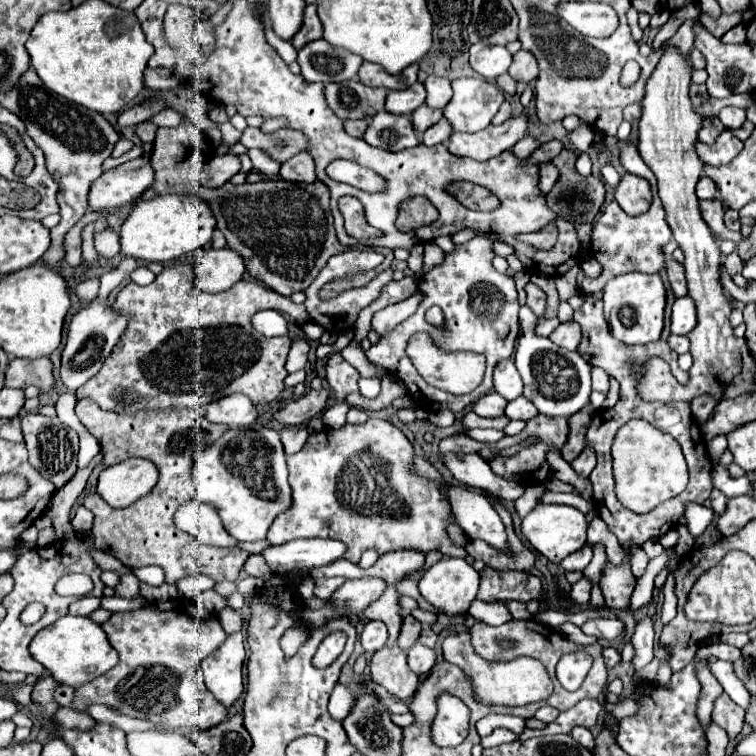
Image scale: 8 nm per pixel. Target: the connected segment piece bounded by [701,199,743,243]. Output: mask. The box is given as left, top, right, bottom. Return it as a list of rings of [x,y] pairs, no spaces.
[[[709,199],[709,201],[701,201],[701,215],[707,221],[709,229],[719,237],[719,239],[731,239],[735,243],[739,243],[743,237],[739,231],[731,231],[725,227],[723,223],[723,203],[719,199]]]

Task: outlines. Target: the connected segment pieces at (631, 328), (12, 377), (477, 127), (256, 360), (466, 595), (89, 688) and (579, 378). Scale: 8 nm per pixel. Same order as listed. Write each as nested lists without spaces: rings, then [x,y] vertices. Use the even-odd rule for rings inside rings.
[[[625,273],[609,279],[609,283],[603,289],[603,303],[605,303],[605,319],[611,327],[611,335],[627,345],[645,345],[657,341],[665,325],[663,323],[665,297],[667,297],[667,289],[661,275]]]
[[[49,357],[41,359],[13,359],[9,363],[5,381],[9,387],[25,389],[29,385],[41,387],[43,393],[51,391],[55,387],[55,377],[53,377],[53,363]]]
[[[461,77],[451,85],[453,99],[443,111],[455,131],[475,133],[485,129],[505,101],[503,91],[481,77]]]
[[[181,263],[181,265],[175,265],[175,267],[165,267],[161,275],[155,277],[155,281],[151,285],[135,285],[135,283],[129,283],[125,285],[119,295],[117,295],[117,301],[113,303],[113,307],[117,311],[123,311],[123,313],[129,313],[131,315],[131,321],[129,321],[129,327],[127,331],[123,333],[121,341],[113,347],[109,359],[105,359],[101,371],[89,379],[83,387],[79,387],[75,391],[77,399],[83,399],[83,397],[89,397],[93,399],[101,409],[105,411],[117,411],[117,413],[135,413],[135,411],[141,411],[141,409],[167,409],[167,407],[207,407],[213,399],[221,399],[229,393],[243,393],[247,395],[255,405],[267,405],[271,403],[273,399],[279,397],[279,393],[285,389],[283,385],[283,379],[287,377],[287,371],[285,371],[285,361],[287,361],[287,353],[289,353],[289,337],[265,337],[261,333],[257,333],[253,327],[251,327],[251,315],[257,313],[259,309],[295,309],[293,301],[289,297],[283,297],[283,295],[277,295],[273,289],[265,287],[265,285],[257,285],[257,281],[239,281],[235,283],[227,293],[201,293],[201,289],[197,289],[193,285],[193,267],[189,263]]]
[[[455,557],[439,559],[419,581],[421,595],[431,605],[441,607],[445,615],[467,613],[477,589],[479,573],[465,559]]]
[[[167,601],[127,613],[115,613],[103,623],[103,629],[109,643],[119,653],[119,665],[77,687],[71,705],[73,711],[83,713],[89,705],[101,703],[123,715],[145,719],[165,729],[195,731],[211,729],[227,719],[227,707],[207,691],[201,673],[201,661],[227,639],[215,615],[193,619],[179,611],[173,601]],[[189,649],[195,649],[195,655],[189,655]]]
[[[527,305],[521,306],[521,333],[517,339],[515,365],[525,383],[525,397],[539,409],[539,413],[549,417],[571,417],[589,403],[591,395],[591,365],[577,353],[557,347],[551,339],[535,335],[535,323],[539,321]]]

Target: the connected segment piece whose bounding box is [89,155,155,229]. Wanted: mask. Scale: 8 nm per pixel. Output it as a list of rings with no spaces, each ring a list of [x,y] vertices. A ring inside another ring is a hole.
[[[141,155],[135,161],[129,161],[129,163],[119,165],[117,169],[105,171],[93,183],[91,193],[89,193],[89,205],[91,205],[91,209],[95,209],[95,211],[107,211],[107,209],[111,209],[111,215],[105,219],[105,227],[117,229],[123,223],[123,215],[127,215],[127,211],[131,209],[131,203],[135,203],[139,199],[139,195],[153,185],[153,175],[155,175],[155,171],[151,167],[151,157],[149,155]]]

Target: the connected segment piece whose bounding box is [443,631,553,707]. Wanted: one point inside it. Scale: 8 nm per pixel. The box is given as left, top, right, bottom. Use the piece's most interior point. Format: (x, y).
(524, 680)

